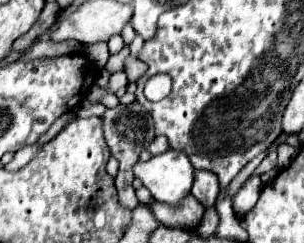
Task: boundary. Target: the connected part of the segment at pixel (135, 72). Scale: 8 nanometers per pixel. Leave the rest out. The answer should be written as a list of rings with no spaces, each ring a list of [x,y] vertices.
[[[127,57],[125,59],[125,73],[127,73],[127,77],[129,77],[129,81],[131,83],[135,83],[145,71],[147,71],[147,65],[145,63],[141,63],[139,59],[135,59],[135,57]]]

